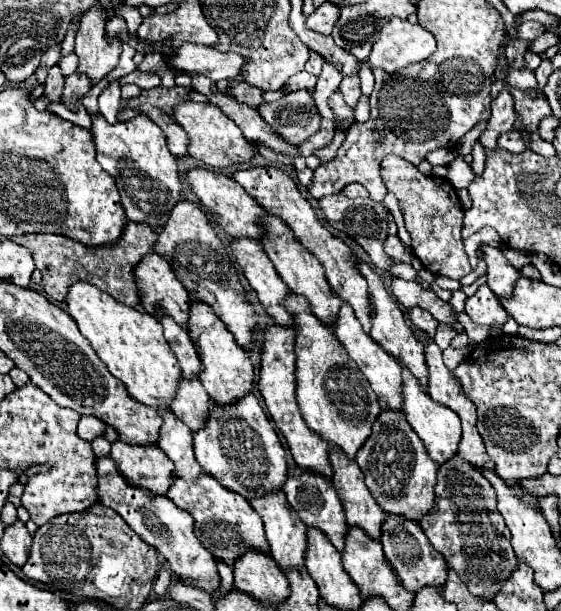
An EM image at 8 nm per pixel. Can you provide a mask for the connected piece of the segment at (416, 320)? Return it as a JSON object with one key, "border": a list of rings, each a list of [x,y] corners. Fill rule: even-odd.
{"border":[[[413,307],[413,309],[409,309],[409,315],[411,315],[411,321],[413,321],[413,325],[415,325],[417,329],[425,331],[429,337],[433,337],[433,335],[435,335],[435,329],[437,329],[437,325],[439,325],[439,323],[433,319],[433,315],[431,315],[431,313],[425,313],[423,309]]]}

